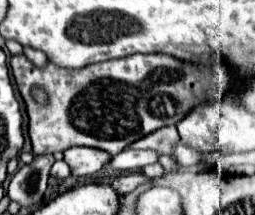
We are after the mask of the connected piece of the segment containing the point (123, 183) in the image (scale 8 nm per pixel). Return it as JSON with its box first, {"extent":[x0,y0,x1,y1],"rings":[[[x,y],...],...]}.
{"extent":[110,172,150,194],"rings":[[[134,172],[134,174],[118,176],[118,178],[116,178],[114,182],[110,182],[110,184],[114,184],[114,190],[118,190],[120,194],[128,194],[128,192],[132,192],[134,188],[138,188],[138,186],[144,184],[144,182],[150,182],[150,178],[144,176],[142,172]]]}

